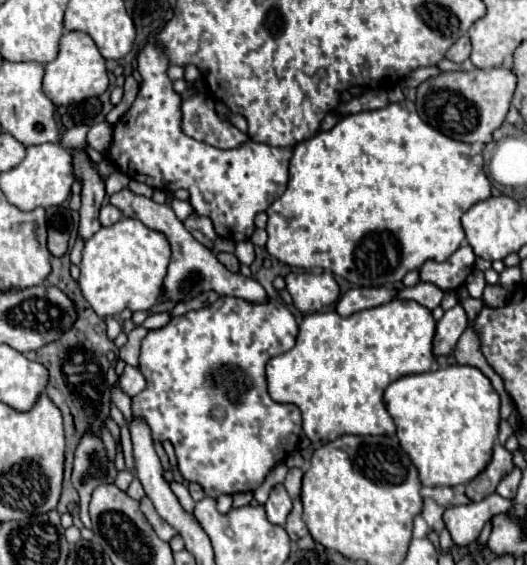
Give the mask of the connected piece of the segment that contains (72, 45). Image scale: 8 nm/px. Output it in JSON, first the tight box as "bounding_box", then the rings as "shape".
{"bounding_box":[42,31,108,107],"shape":[[[66,31],[62,35],[58,57],[50,61],[44,69],[42,89],[54,105],[66,105],[66,107],[70,103],[80,103],[84,99],[98,97],[108,89],[108,71],[104,65],[104,57],[100,55],[96,43],[88,33]]]}

